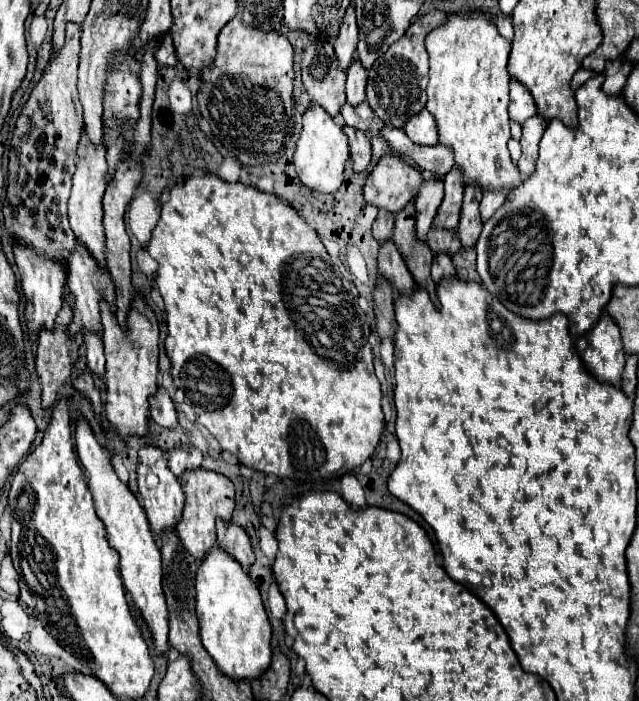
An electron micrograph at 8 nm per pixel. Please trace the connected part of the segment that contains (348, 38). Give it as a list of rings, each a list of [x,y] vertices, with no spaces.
[[[350,3],[346,9],[346,15],[340,23],[340,31],[338,31],[338,39],[336,39],[336,57],[340,61],[342,69],[348,69],[348,65],[352,63],[352,57],[356,55],[356,43],[358,43],[358,25],[356,25],[356,13],[354,13],[354,5]]]

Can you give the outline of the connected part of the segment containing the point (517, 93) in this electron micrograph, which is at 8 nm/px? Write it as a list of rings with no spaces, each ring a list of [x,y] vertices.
[[[516,79],[510,81],[510,107],[508,107],[508,111],[510,111],[510,119],[518,121],[518,123],[524,123],[532,115],[536,115],[536,103],[532,101],[532,93],[528,93],[528,89]]]

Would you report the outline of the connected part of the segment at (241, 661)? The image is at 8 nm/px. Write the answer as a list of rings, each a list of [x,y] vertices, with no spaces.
[[[214,545],[198,567],[196,581],[196,615],[200,621],[200,639],[204,649],[212,655],[216,665],[230,679],[252,679],[264,673],[272,661],[270,637],[272,629],[266,617],[266,609],[260,597],[260,591],[252,577]]]

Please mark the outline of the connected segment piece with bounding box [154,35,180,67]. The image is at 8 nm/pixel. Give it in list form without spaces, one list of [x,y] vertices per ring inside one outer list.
[[[166,35],[158,45],[160,45],[158,51],[154,51],[154,53],[156,53],[156,61],[158,61],[160,65],[176,67],[180,61],[176,59],[176,51],[174,51],[174,45],[172,45],[172,37]]]

